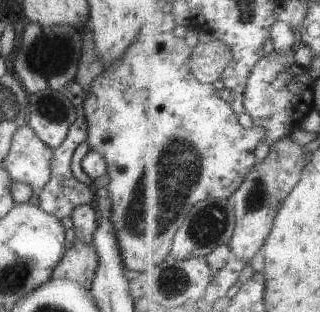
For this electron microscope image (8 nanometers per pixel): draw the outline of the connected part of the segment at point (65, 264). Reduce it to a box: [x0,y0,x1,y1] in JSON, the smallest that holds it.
[51,240,98,291]

